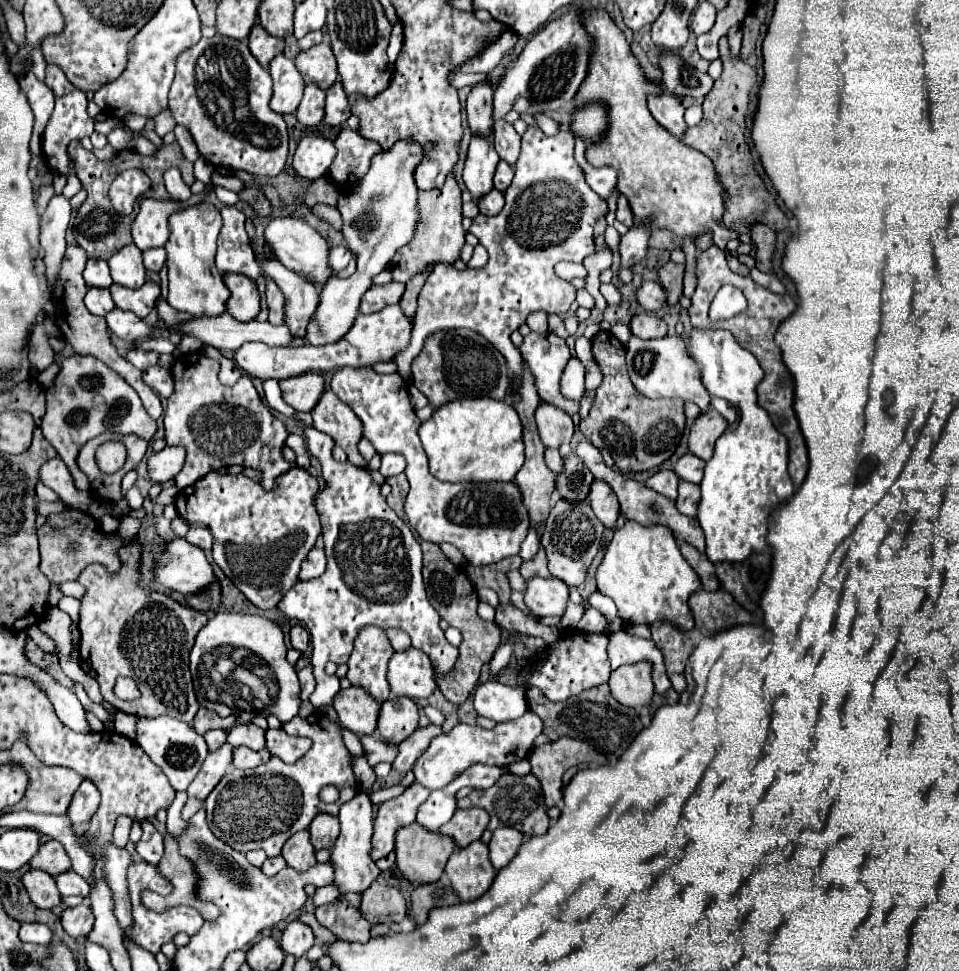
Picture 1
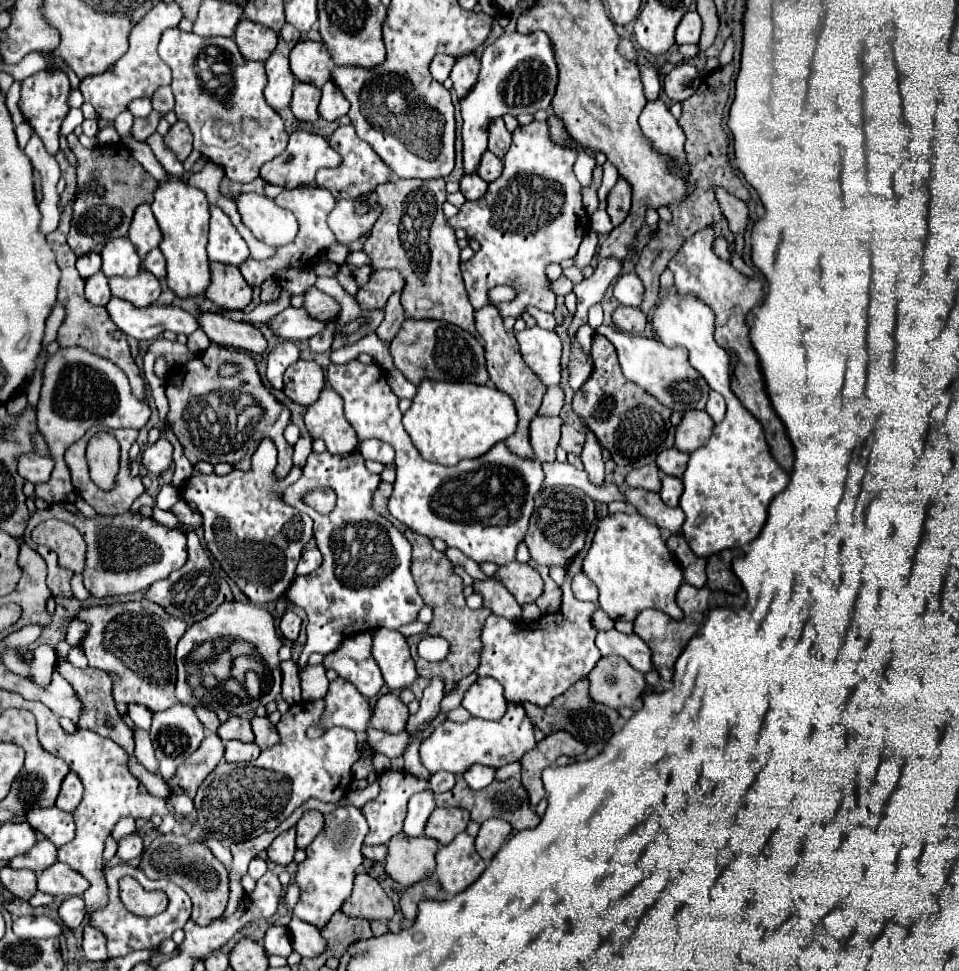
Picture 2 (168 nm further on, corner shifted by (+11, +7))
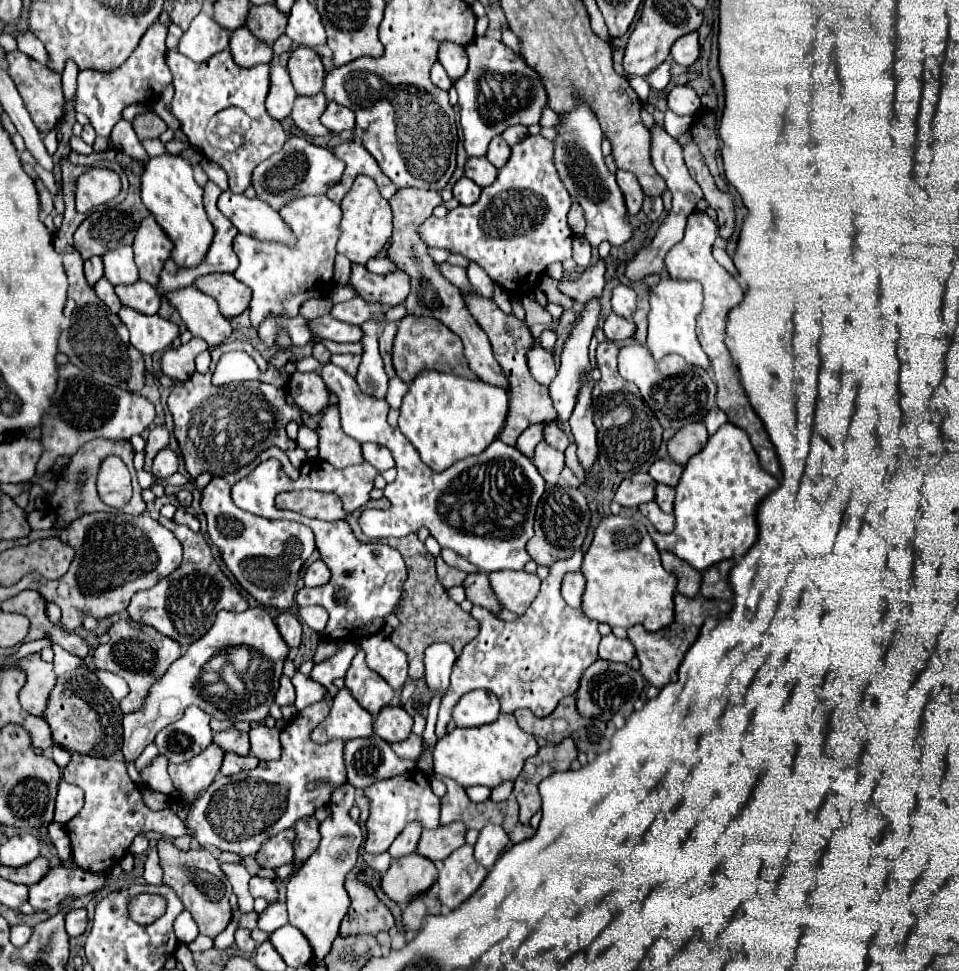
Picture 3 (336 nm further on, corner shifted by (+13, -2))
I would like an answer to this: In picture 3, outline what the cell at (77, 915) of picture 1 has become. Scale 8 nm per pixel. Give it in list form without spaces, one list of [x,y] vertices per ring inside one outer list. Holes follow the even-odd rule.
[[[71,909],[67,915],[65,915],[65,929],[69,933],[69,937],[79,937],[85,933],[87,929],[87,911],[85,909]]]

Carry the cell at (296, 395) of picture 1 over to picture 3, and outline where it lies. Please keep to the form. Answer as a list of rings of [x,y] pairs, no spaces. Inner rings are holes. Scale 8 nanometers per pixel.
[[[293,373],[287,385],[293,403],[305,413],[321,413],[329,403],[329,391],[319,373]]]

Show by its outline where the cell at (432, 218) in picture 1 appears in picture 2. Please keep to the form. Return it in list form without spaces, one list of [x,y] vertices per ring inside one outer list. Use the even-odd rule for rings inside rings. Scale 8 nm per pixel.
[[[393,180],[387,184],[381,184],[375,188],[379,204],[385,208],[377,224],[373,226],[369,238],[365,240],[365,254],[371,258],[373,268],[397,268],[403,278],[407,280],[403,292],[401,292],[401,304],[405,308],[405,314],[411,318],[431,318],[431,320],[445,320],[451,324],[457,324],[459,328],[471,332],[473,336],[479,336],[475,330],[475,318],[473,318],[473,306],[467,298],[463,278],[459,272],[459,254],[461,248],[457,246],[455,232],[451,226],[447,226],[447,218],[443,214],[443,202],[445,202],[445,180]]]

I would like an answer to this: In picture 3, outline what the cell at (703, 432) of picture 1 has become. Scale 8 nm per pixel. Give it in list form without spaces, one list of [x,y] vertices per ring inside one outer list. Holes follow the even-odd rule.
[[[693,423],[693,425],[687,425],[683,429],[679,429],[667,443],[667,449],[669,449],[669,457],[679,463],[679,465],[685,465],[695,453],[699,453],[705,443],[707,443],[709,435],[707,435],[707,429],[703,423]]]

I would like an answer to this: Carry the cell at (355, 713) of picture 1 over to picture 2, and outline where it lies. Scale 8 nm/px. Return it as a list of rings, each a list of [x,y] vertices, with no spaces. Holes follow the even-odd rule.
[[[335,678],[329,684],[329,692],[325,696],[325,710],[317,728],[329,730],[333,726],[343,726],[353,732],[365,732],[369,728],[371,706],[367,698],[347,680]]]

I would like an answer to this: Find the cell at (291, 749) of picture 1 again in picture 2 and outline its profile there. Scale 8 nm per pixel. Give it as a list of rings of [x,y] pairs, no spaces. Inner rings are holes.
[[[253,716],[251,726],[253,726],[253,732],[255,732],[255,744],[261,750],[267,750],[267,748],[275,746],[281,740],[279,734],[277,734],[277,730],[275,730],[275,726],[269,722],[269,718]]]

